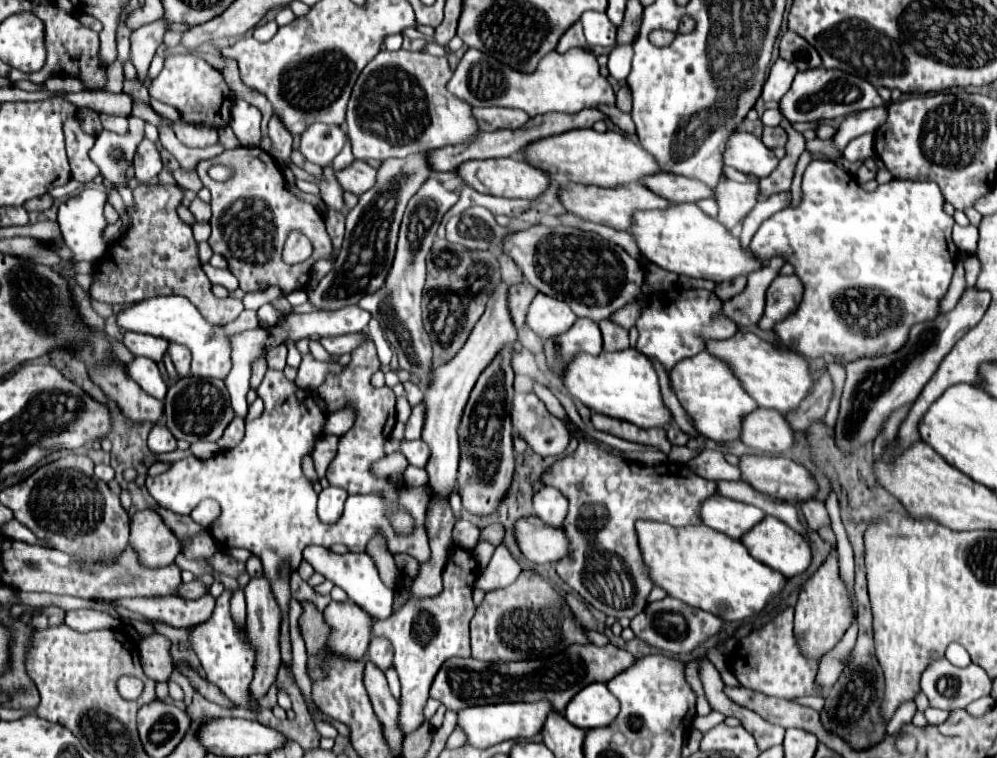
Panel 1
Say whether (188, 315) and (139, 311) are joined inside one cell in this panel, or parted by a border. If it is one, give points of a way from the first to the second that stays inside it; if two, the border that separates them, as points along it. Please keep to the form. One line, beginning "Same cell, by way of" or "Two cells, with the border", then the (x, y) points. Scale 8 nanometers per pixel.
Same cell, by way of (163, 314)

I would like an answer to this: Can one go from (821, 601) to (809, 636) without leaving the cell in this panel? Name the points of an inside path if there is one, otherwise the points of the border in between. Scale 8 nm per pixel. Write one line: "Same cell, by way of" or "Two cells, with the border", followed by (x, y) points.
Same cell, by way of (820, 619)

